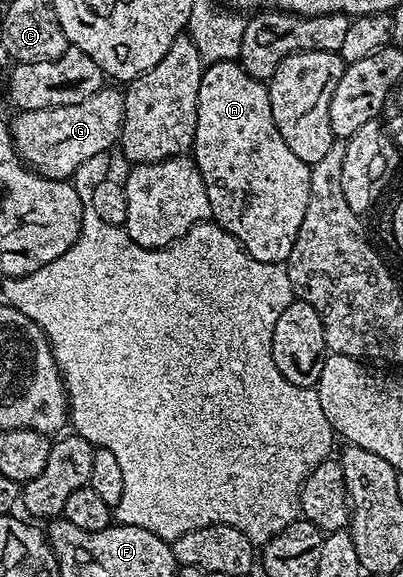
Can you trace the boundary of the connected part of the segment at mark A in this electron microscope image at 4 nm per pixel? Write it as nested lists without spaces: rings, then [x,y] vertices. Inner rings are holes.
[[[240,61],[211,63],[202,69],[191,157],[203,176],[207,200],[211,200],[212,221],[235,236],[255,260],[288,263],[295,236],[299,236],[299,224],[303,224],[303,212],[307,212],[310,163],[299,160],[287,148],[287,140],[275,128],[275,116],[271,116],[268,85],[260,78],[252,78]]]

